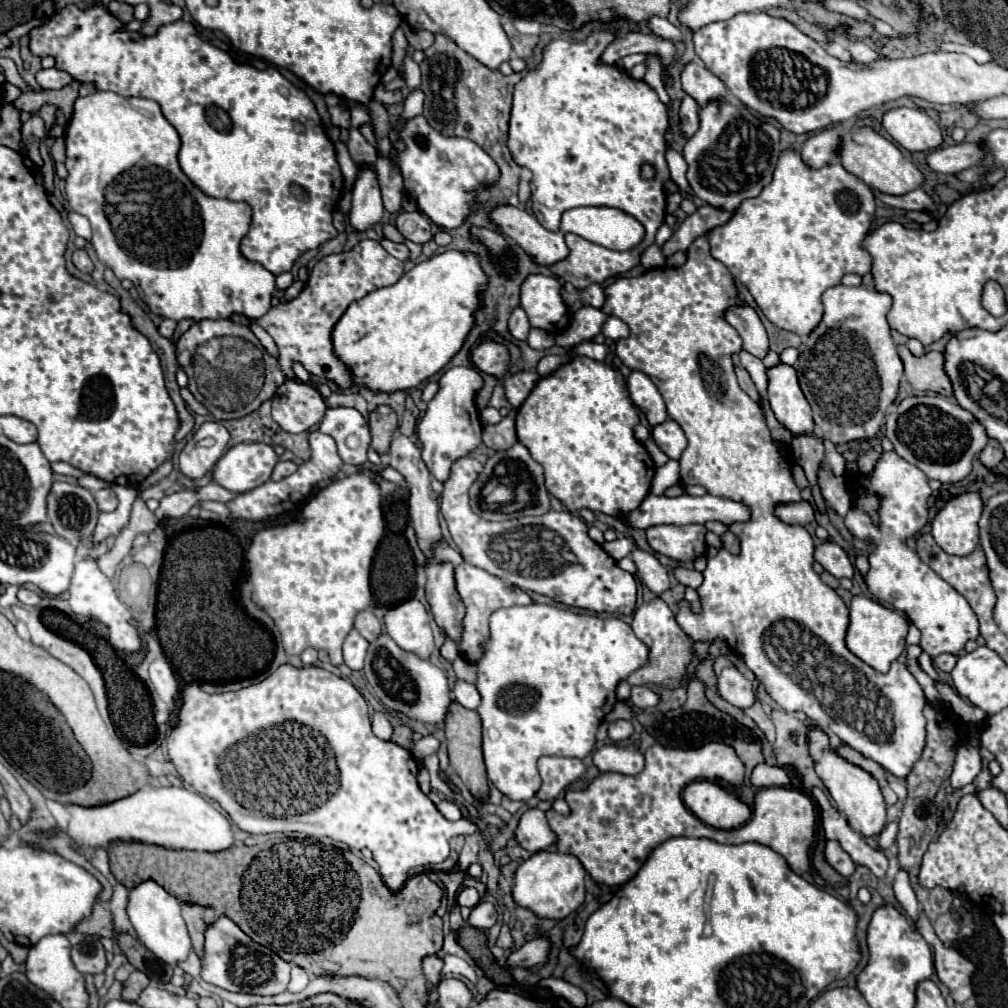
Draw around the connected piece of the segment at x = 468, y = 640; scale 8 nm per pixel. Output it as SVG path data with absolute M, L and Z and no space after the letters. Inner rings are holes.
M467 562L459 564L455 568L455 586L457 586L457 594L461 596L461 602L465 606L465 622L461 622L463 632L461 632L461 642L457 646L459 646L459 654L467 662L477 662L477 658L481 658L481 650L483 650L485 642L489 640L489 616L495 610L533 602L531 596L527 592L523 592L519 586L513 586L513 584L509 584L473 564L467 564Z

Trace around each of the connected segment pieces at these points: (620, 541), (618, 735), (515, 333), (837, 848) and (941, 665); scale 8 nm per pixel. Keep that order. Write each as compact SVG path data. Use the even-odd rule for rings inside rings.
M617 538L613 542L605 542L603 550L619 562L623 556L627 556L633 550L633 542L629 538Z
M615 720L609 724L609 738L613 742L619 742L619 740L625 740L633 734L633 724L631 720Z
M515 308L511 312L511 318L509 318L509 332L515 340L527 340L527 334L529 334L531 326L527 322L527 316L523 312L523 308Z
M827 840L825 858L843 876L851 876L855 872L855 868L857 868L857 864L849 858L849 854L845 854L845 850L841 850L841 844L833 842L833 840Z
M943 653L934 658L933 663L934 666L937 666L937 668L939 668L939 670L950 673L954 668L958 658L959 657L955 654Z

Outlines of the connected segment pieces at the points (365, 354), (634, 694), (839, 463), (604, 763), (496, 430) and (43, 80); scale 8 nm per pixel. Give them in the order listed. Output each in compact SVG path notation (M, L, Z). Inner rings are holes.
M455 250L437 254L403 274L397 284L373 290L365 298L353 302L333 328L333 354L351 372L353 382L365 386L373 394L391 394L415 388L437 374L461 350L473 326L473 312L479 306L477 294L485 284L483 270L477 266L475 256Z
M633 686L633 690L631 690L631 702L637 708L649 708L649 706L657 706L661 702L661 696L657 692L653 692L651 688Z
M827 440L825 442L825 450L827 450L827 460L829 460L829 466L831 466L831 470L835 472L835 474L845 474L845 460L843 460L843 456L841 454L837 454L837 450L835 450L835 446Z
M633 742L631 746L621 748L617 744L603 744L593 754L593 762L601 772L617 772L625 775L639 774L644 766L644 755L639 752L639 742ZM633 753L633 757L631 754Z
M509 408L509 414L499 424L483 428L483 444L493 450L507 450L515 442L515 408Z
M49 68L49 70L39 70L37 72L37 84L41 84L43 90L53 90L53 88L63 88L71 82L71 76L67 72L61 72L57 68Z

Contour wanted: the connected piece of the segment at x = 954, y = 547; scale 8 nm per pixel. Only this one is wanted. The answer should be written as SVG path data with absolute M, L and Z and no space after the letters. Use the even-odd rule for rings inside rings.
M977 492L953 496L931 522L931 534L935 542L947 554L971 554L979 546L977 522L981 518L981 508L983 502Z

